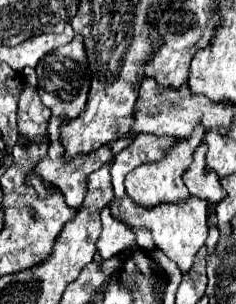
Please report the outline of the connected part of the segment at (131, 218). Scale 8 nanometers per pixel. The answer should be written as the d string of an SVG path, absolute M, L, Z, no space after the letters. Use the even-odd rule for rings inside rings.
M123 196L123 198L111 198L109 202L109 210L113 214L113 218L125 222L125 224L139 224L145 228L151 228L153 232L153 240L155 246L165 252L179 268L181 272L189 272L193 258L197 254L197 250L205 244L207 240L207 210L209 210L209 202L197 196L189 196L183 202L173 202L173 204L159 204L155 208L143 208L139 204L135 204L131 200L131 196Z

